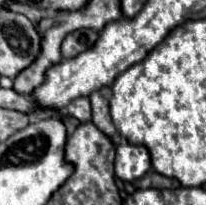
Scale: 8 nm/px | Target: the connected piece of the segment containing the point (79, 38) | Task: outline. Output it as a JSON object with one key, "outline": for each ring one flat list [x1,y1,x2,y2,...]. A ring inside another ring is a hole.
{"outline":[[79,29,69,33,61,45,61,55,65,59,75,59,81,51,87,51,89,47,93,47,93,43,97,41,97,35,99,33,93,29]]}

